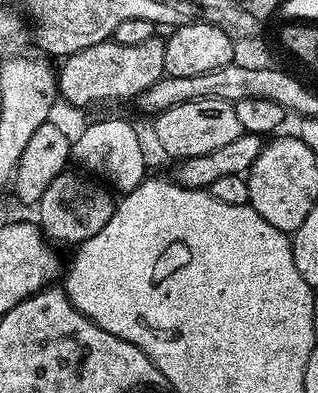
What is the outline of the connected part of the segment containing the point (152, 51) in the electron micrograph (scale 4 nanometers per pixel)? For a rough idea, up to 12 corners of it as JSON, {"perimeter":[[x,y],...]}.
{"perimeter":[[158,35],[113,38],[58,65],[75,108],[134,101],[165,74]]}

